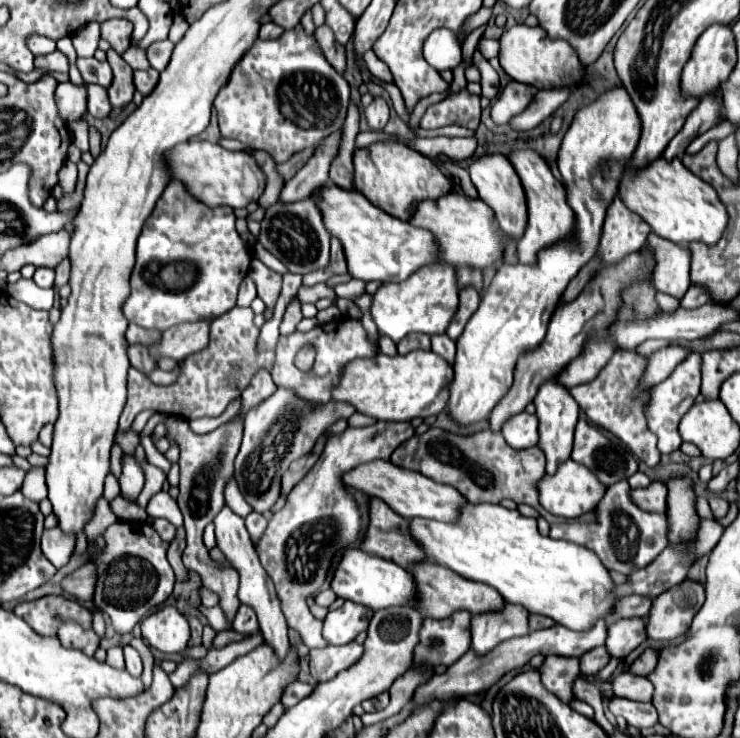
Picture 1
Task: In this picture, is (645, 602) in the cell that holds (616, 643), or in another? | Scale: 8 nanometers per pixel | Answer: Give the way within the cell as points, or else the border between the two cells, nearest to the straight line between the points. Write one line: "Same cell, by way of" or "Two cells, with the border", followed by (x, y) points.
Two cells, with the border (608, 624), (611, 624), (613, 623), (613, 621), (618, 621), (619, 619), (624, 618), (646, 619)

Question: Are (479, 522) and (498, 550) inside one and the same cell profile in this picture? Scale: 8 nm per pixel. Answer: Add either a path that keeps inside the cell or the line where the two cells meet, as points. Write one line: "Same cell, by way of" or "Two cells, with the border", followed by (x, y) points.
Same cell, by way of (491, 537)

